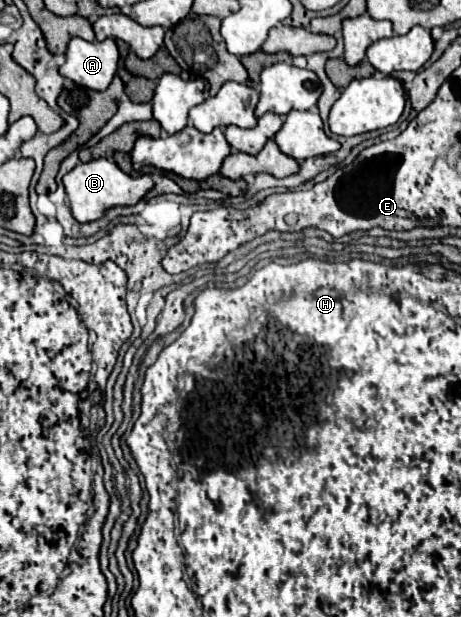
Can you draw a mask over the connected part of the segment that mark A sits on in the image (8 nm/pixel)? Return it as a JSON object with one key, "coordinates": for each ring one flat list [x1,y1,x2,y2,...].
{"coordinates":[[75,37,69,41,65,63,59,67,59,73,81,87,105,91,115,77,117,63,119,51,113,39,89,43]]}

